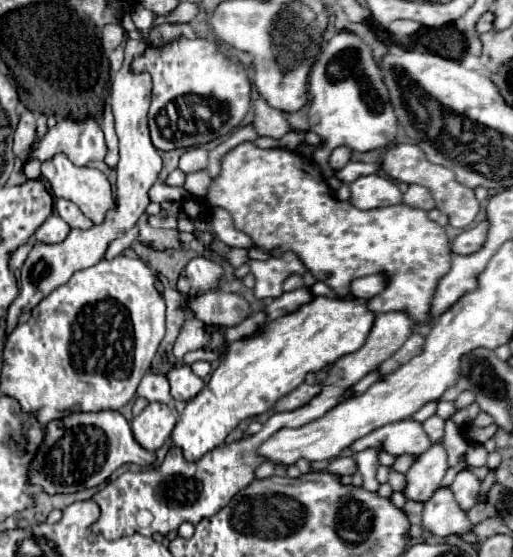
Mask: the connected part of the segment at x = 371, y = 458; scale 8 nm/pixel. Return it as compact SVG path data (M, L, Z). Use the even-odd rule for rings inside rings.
M369 447L369 449L365 449L365 451L361 451L353 457L355 463L357 463L357 471L363 477L363 487L367 491L373 491L373 493L379 489L375 473L377 473L377 467L379 467L379 453L381 451L383 451L381 447Z

